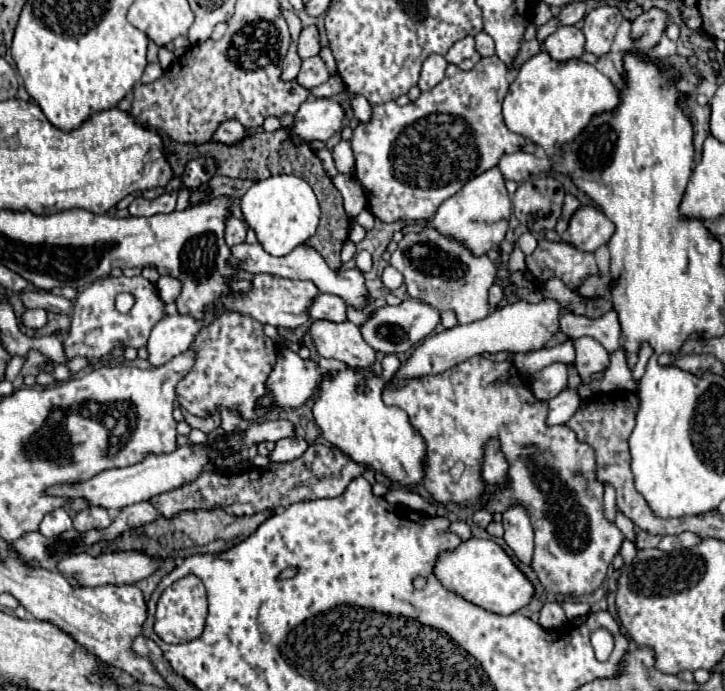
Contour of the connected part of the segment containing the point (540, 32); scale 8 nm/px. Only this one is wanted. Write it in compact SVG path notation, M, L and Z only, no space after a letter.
M553 17L551 21L547 21L545 25L541 25L541 27L537 29L537 41L543 43L543 41L545 41L557 27L559 27L559 21L555 21L555 17Z

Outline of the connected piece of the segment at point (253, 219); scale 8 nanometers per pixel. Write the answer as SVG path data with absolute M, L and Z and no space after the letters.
M273 175L265 181L257 181L241 197L243 221L255 231L257 241L273 257L283 257L291 253L297 245L305 243L315 235L319 225L319 203L313 189L295 175Z

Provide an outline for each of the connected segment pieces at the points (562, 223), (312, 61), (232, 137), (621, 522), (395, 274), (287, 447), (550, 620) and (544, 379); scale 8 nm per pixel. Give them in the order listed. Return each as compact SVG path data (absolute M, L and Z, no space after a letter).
M567 195L565 197L565 205L563 205L563 213L561 213L561 219L559 219L559 225L555 227L555 231L559 233L559 235L563 235L565 231L567 231L567 227L569 227L569 221L571 221L571 217L573 217L573 213L577 211L577 209L581 209L583 205L581 205L581 201L577 199L577 197L573 197L573 195Z
M309 57L307 61L303 61L301 71L297 75L297 83L303 85L305 89L313 89L319 87L321 83L325 83L329 77L329 71L325 67L325 63L321 61L321 57Z
M235 119L223 121L223 123L215 129L215 133L213 133L213 139L215 139L215 141L227 143L227 145L231 145L231 141L239 141L239 139L243 139L243 137L245 137L245 129L243 129L243 125L239 125L239 121L235 121Z
M617 511L617 523L615 523L621 531L623 531L623 535L631 541L631 543L635 543L635 525L627 519L627 517L623 517L623 513L619 513Z
M389 265L389 267L385 267L385 271L383 271L383 275L381 275L381 281L383 281L383 285L385 285L389 291L393 291L393 289L397 289L397 287L403 283L403 275Z
M285 437L275 443L275 449L271 451L269 459L287 463L287 461L299 459L307 451L307 447L309 447L309 443L303 437Z
M545 603L541 609L541 617L539 617L539 625L545 629L555 629L561 627L567 621L565 611L559 603Z
M567 363L547 365L539 373L535 373L529 383L529 389L535 401L551 401L567 387L569 387L569 365Z

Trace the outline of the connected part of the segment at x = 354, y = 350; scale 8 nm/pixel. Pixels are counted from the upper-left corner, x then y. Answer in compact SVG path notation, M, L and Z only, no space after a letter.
M313 321L311 337L315 341L317 353L325 359L337 359L347 367L361 369L369 369L375 363L375 349L365 343L359 327L351 321Z

